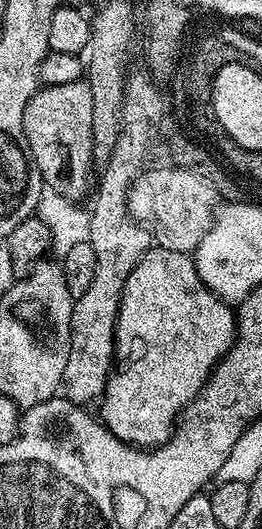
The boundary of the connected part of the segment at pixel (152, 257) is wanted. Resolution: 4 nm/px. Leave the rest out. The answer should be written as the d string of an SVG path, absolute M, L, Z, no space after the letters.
M151 247L139 259L139 263L131 271L127 283L123 287L121 296L121 306L117 316L117 347L115 350L115 371L109 374L109 382L105 385L103 400L100 402L100 420L112 431L120 441L125 441L128 445L138 449L152 451L158 445L165 445L173 438L174 428L185 409L191 404L199 394L201 389L208 383L213 375L214 369L220 361L225 360L229 353L229 348L233 345L233 340L237 337L237 318L234 310L226 302L220 301L215 294L208 289L199 279L197 274L197 262L190 254L179 251L167 251L160 247Z

